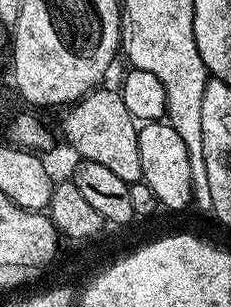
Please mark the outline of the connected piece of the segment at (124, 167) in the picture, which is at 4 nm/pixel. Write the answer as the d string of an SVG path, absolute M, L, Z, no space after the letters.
M116 89L92 90L64 111L61 118L61 134L65 142L78 155L78 159L95 164L103 164L110 172L115 172L119 180L130 184L141 181L143 163L139 161L139 140L137 139L138 123L127 112L120 93Z

